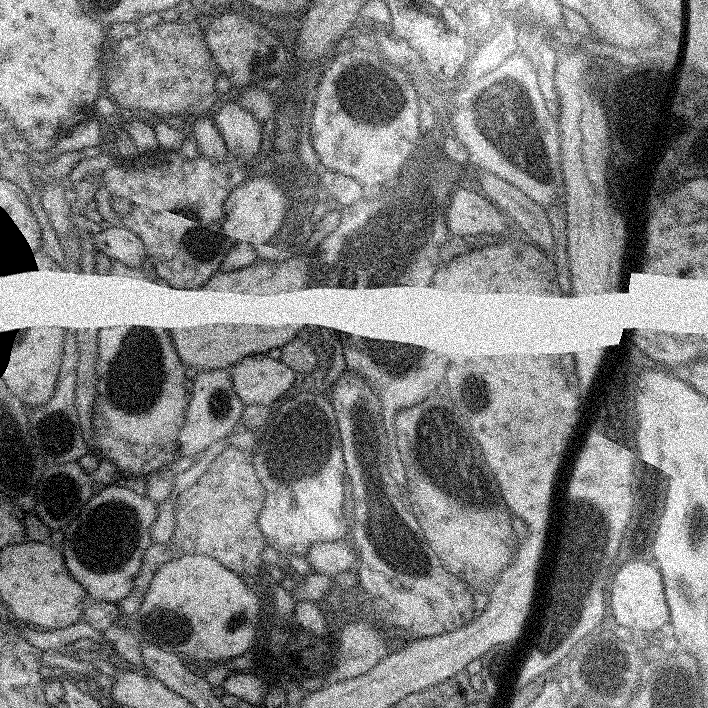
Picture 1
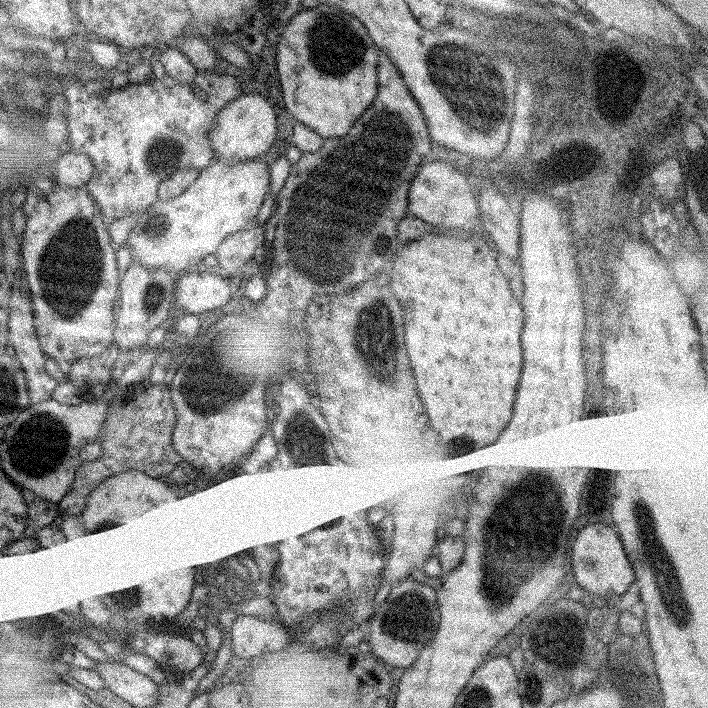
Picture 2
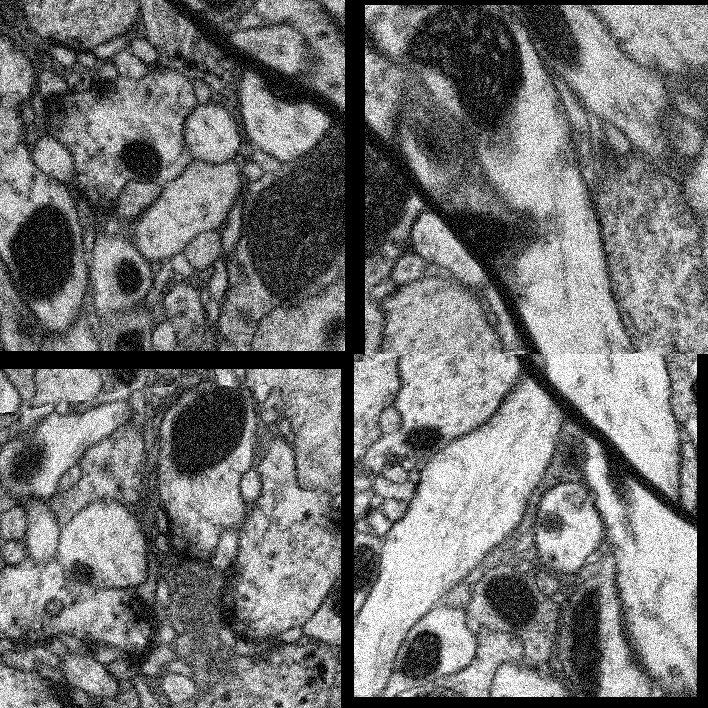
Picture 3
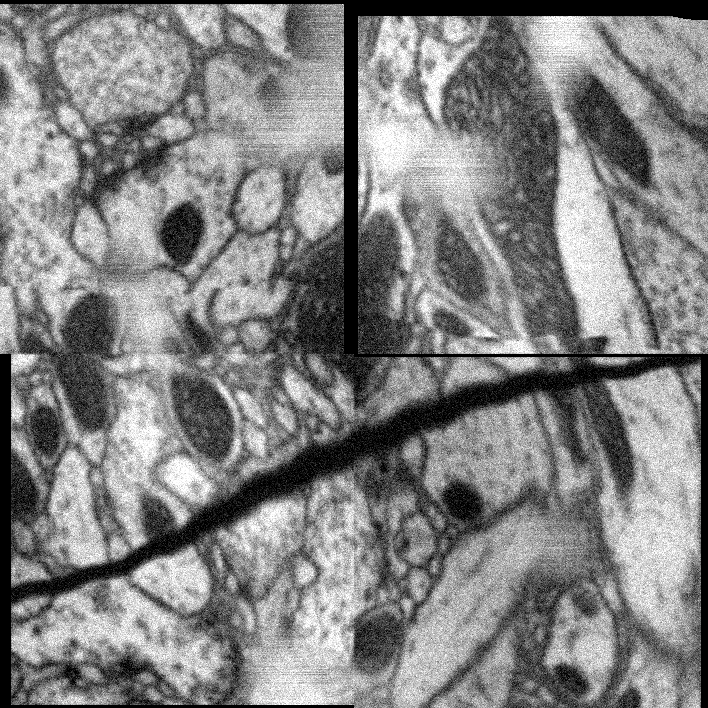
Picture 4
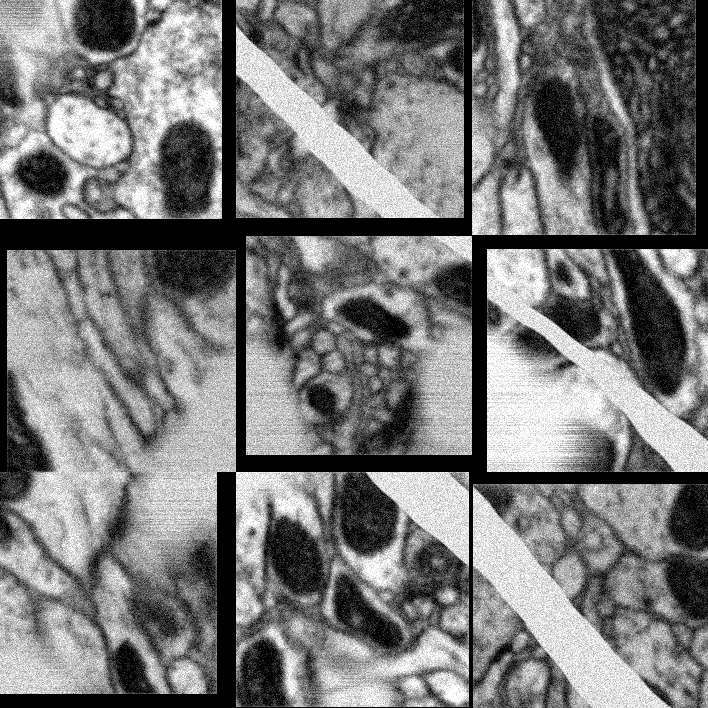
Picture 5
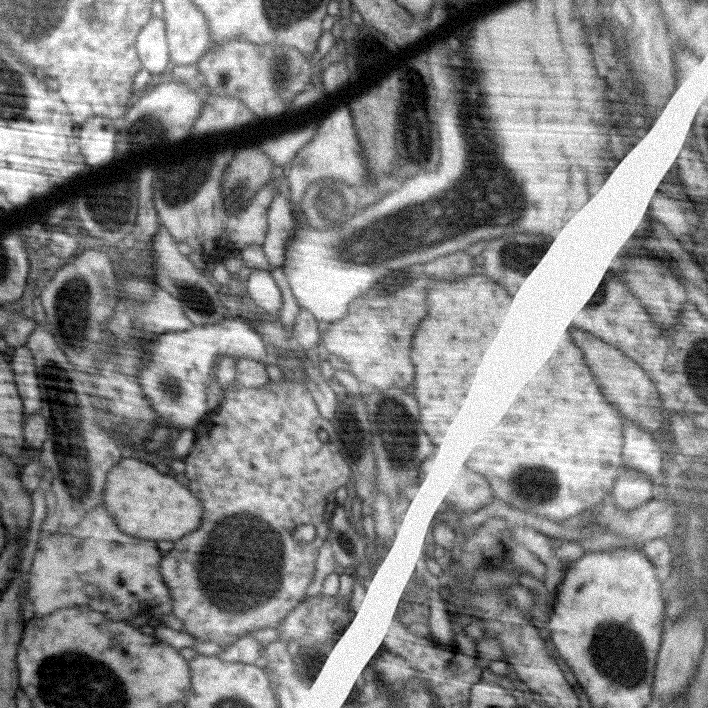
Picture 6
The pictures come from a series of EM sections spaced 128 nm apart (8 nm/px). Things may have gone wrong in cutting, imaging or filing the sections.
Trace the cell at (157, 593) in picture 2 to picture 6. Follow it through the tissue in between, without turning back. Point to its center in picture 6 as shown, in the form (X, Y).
(151, 505)

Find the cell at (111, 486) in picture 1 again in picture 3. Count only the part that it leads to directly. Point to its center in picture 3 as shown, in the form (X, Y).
(35, 463)

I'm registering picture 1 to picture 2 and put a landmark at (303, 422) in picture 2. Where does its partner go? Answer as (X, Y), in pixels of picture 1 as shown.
(391, 521)

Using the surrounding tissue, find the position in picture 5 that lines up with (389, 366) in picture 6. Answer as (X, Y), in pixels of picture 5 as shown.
(330, 202)

